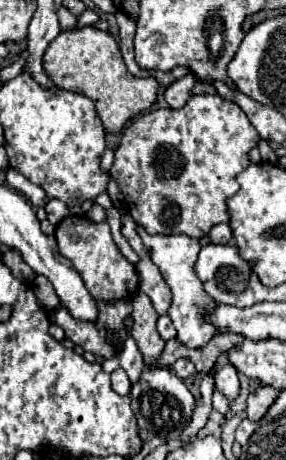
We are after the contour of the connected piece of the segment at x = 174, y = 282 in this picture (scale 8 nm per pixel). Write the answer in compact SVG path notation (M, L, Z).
M138 224L138 236L142 238L144 248L148 250L152 262L160 268L162 278L172 288L172 296L174 298L172 298L172 306L170 306L168 316L172 318L172 322L174 322L174 326L178 330L178 340L184 346L188 346L188 348L200 348L200 346L204 346L214 334L218 334L218 330L204 320L204 312L208 308L214 308L216 302L204 292L202 282L194 274L194 264L196 264L198 252L202 248L200 240L184 236L184 234L170 234L170 236L166 236L166 234L154 234L152 236L140 224Z

